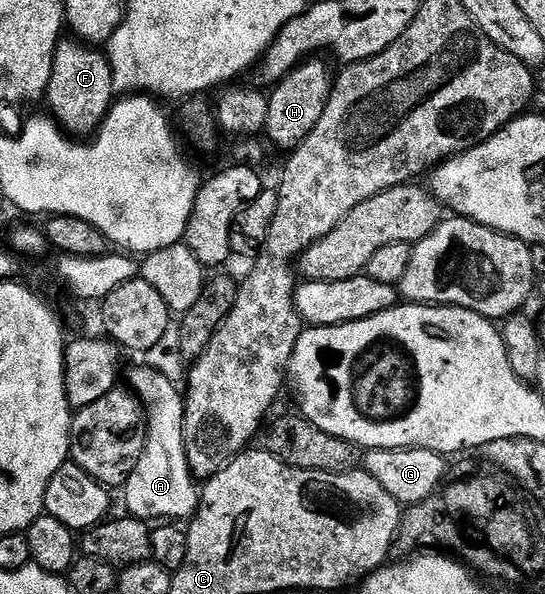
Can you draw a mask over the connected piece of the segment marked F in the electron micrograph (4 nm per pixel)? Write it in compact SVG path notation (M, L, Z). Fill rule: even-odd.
M71 36L60 40L55 48L53 76L49 76L45 95L46 105L52 106L52 117L60 127L75 136L92 135L111 109L115 95L113 72L106 53Z

